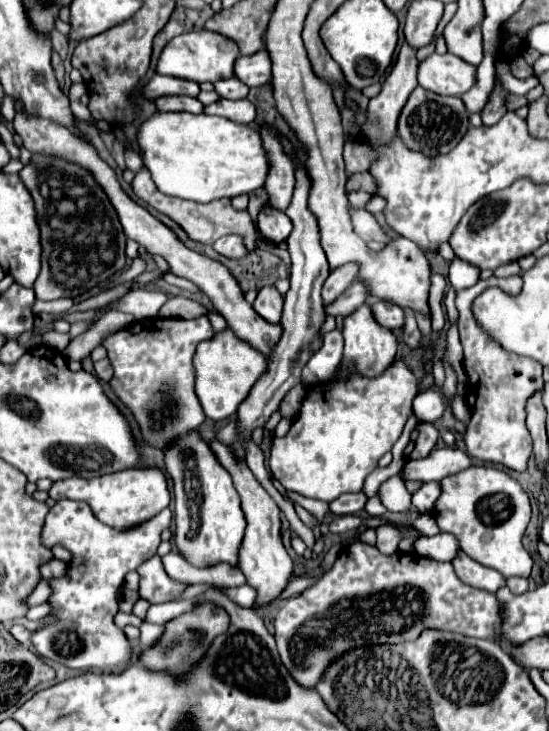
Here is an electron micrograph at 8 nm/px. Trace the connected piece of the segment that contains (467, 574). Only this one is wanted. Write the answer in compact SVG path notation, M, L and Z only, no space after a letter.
M458 551L452 565L454 565L456 575L464 583L476 589L486 589L486 591L496 593L506 583L506 579L500 573L494 573L494 569L486 569L486 565L478 565L478 561L474 561L472 557L466 557L466 553L462 551Z

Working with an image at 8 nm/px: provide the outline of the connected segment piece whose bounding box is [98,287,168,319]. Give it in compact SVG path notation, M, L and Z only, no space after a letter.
M132 289L130 293L126 293L122 299L100 307L98 311L108 311L108 309L116 309L116 311L124 311L124 313L132 313L136 319L148 319L148 317L158 317L158 309L168 301L168 295L162 291L150 291L150 289Z

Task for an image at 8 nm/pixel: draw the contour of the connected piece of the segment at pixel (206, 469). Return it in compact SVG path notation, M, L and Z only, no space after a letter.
M198 429L174 439L162 451L164 451L166 471L174 483L174 503L176 503L176 507L174 507L174 543L176 543L176 547L196 567L216 565L222 561L226 561L230 565L238 565L238 547L244 539L246 517L242 513L240 497L232 483L230 473L226 473L226 469L222 469L222 465L214 459L214 451L202 439Z

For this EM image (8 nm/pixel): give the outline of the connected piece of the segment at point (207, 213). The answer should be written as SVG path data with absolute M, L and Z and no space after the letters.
M142 167L134 181L132 181L132 189L134 193L146 201L148 205L152 205L154 209L158 209L160 213L166 213L168 217L172 217L178 225L182 225L182 229L190 235L190 239L194 241L200 241L204 245L212 245L216 239L224 237L224 235L242 235L244 241L246 241L246 247L248 249L254 249L254 237L256 237L256 229L254 229L254 223L248 215L248 211L236 211L230 203L230 199L220 199L220 201L210 201L210 203L196 203L196 201L186 201L186 199L174 199L170 195L164 195L156 189L152 177L150 177L150 171L146 167Z

